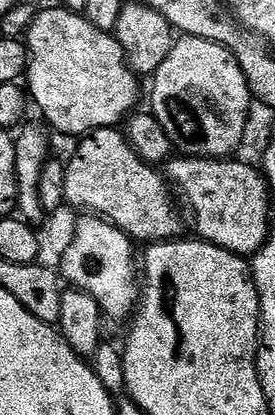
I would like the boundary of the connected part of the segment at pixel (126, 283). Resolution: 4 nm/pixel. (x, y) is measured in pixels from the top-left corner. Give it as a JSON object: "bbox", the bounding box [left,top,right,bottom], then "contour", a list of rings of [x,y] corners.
{"bbox":[60,216,139,318],"contour":[[[82,216],[77,223],[74,242],[63,257],[60,276],[72,288],[81,289],[96,299],[106,318],[128,318],[139,300],[139,261],[133,258],[133,248],[131,238],[104,217]]]}

